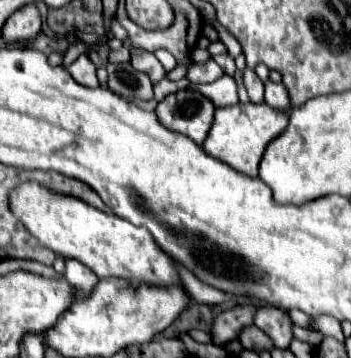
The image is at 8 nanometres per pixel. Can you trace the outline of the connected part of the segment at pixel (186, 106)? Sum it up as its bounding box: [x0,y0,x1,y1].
[154,89,216,145]

